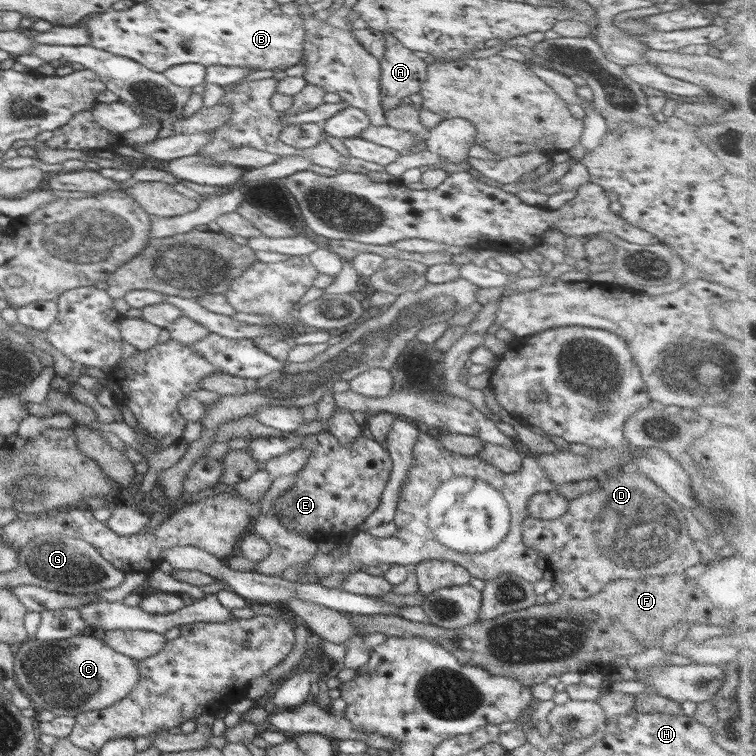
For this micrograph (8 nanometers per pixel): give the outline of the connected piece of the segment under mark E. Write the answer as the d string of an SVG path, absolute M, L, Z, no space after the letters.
M326 430L313 435L293 436L288 433L279 437L255 438L247 444L247 451L251 453L249 457L260 465L297 448L305 448L311 453L304 468L299 470L301 479L273 502L274 508L286 519L280 520L280 524L316 543L331 541L333 536L343 538L350 531L358 533L358 527L379 505L381 492L390 477L392 460L387 451L365 432L357 435L353 444L341 445Z

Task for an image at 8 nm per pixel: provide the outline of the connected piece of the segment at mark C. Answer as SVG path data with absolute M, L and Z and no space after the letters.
M91 635L71 636L70 639L51 641L37 641L28 637L25 642L19 644L19 650L13 653L12 668L16 684L26 695L28 702L31 702L36 710L49 710L57 717L59 715L74 717L80 712L107 708L127 696L135 686L135 682L139 680L137 665L131 658L114 652L103 641L96 640Z

